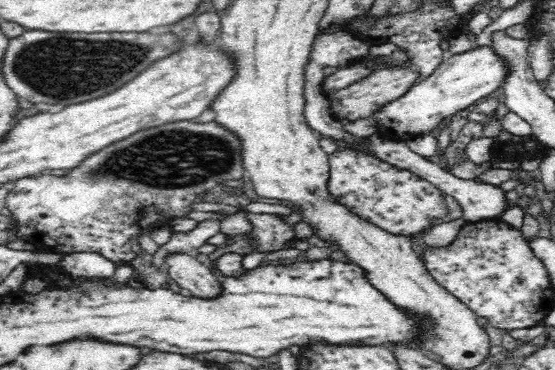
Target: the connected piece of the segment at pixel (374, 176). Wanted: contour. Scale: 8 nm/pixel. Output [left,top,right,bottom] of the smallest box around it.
[328,149,449,239]

